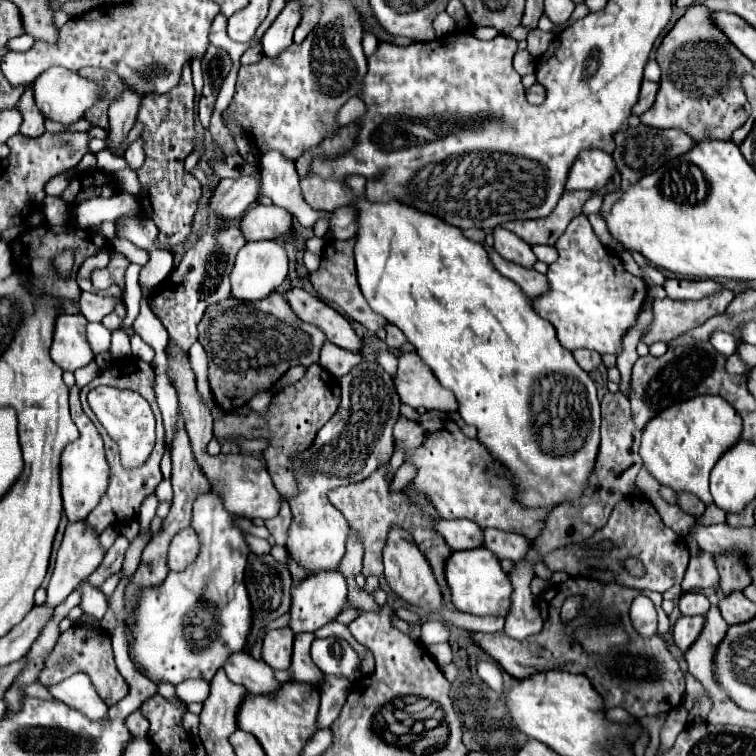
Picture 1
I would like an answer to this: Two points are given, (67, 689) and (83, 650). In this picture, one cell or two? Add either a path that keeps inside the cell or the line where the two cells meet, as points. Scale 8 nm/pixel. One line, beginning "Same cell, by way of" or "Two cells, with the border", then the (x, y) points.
Two cells, with the border (47, 686), (57, 684), (77, 673), (87, 674), (98, 696), (109, 707)

